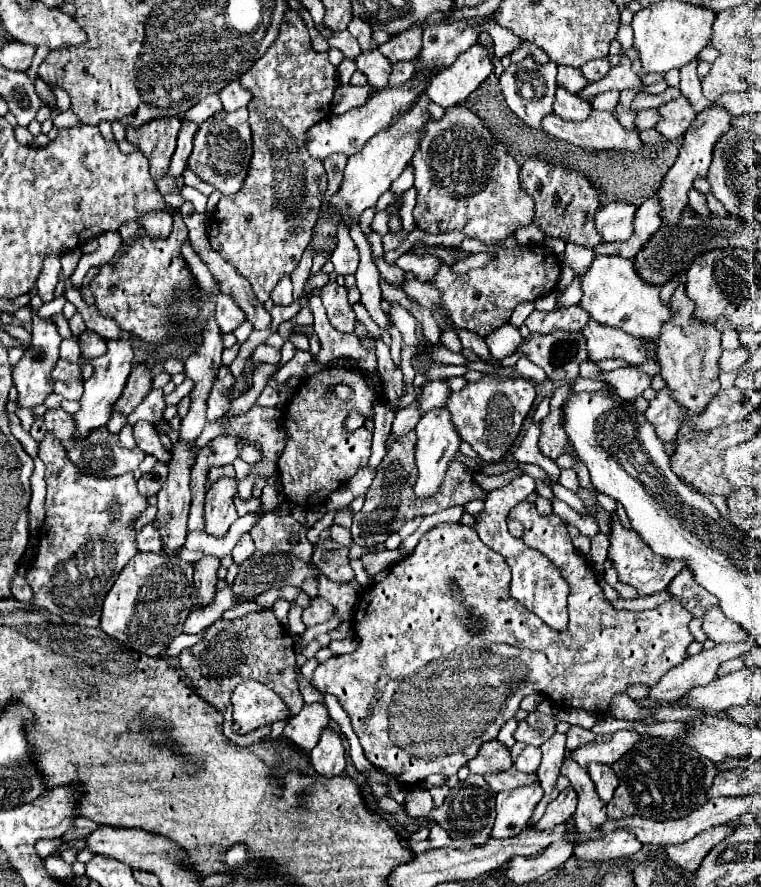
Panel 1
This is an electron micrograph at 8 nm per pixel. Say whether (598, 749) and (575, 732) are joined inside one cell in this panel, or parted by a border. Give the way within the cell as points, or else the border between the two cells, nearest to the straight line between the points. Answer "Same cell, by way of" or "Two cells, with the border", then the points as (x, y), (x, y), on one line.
Two cells, with the border (568, 753), (570, 751), (573, 751), (574, 749), (577, 749), (578, 747), (581, 747), (582, 745), (591, 743), (597, 736)

